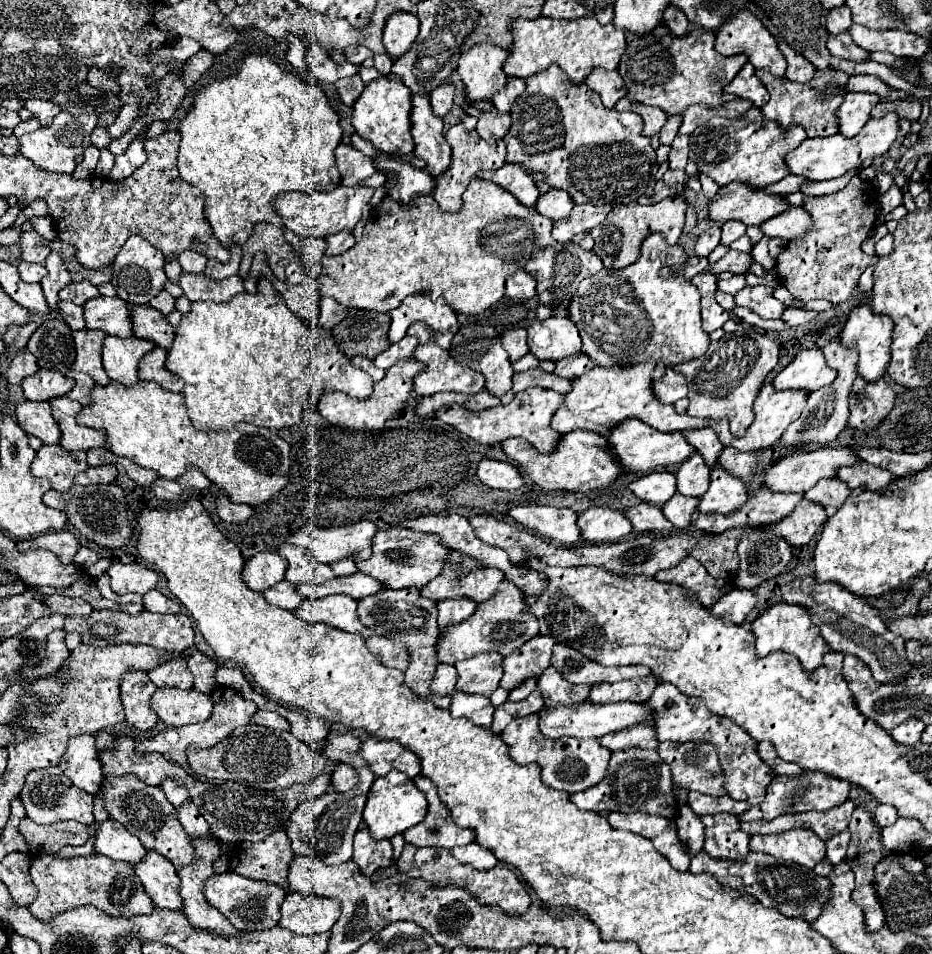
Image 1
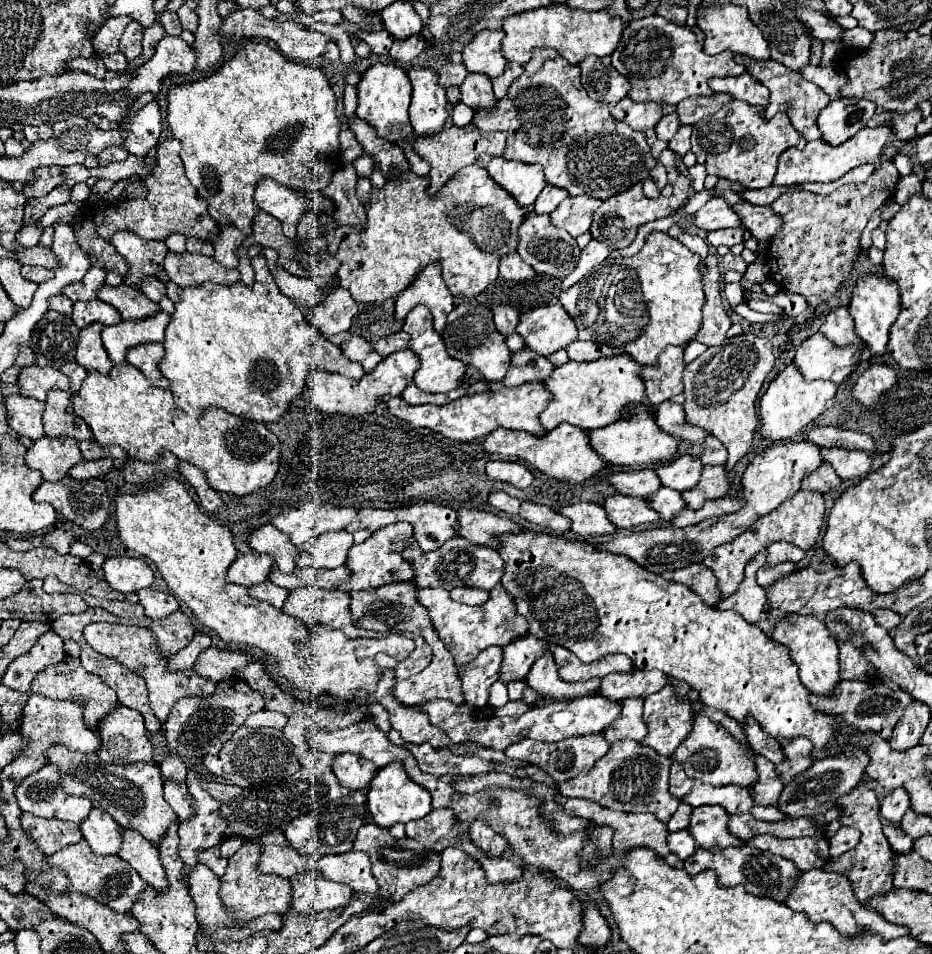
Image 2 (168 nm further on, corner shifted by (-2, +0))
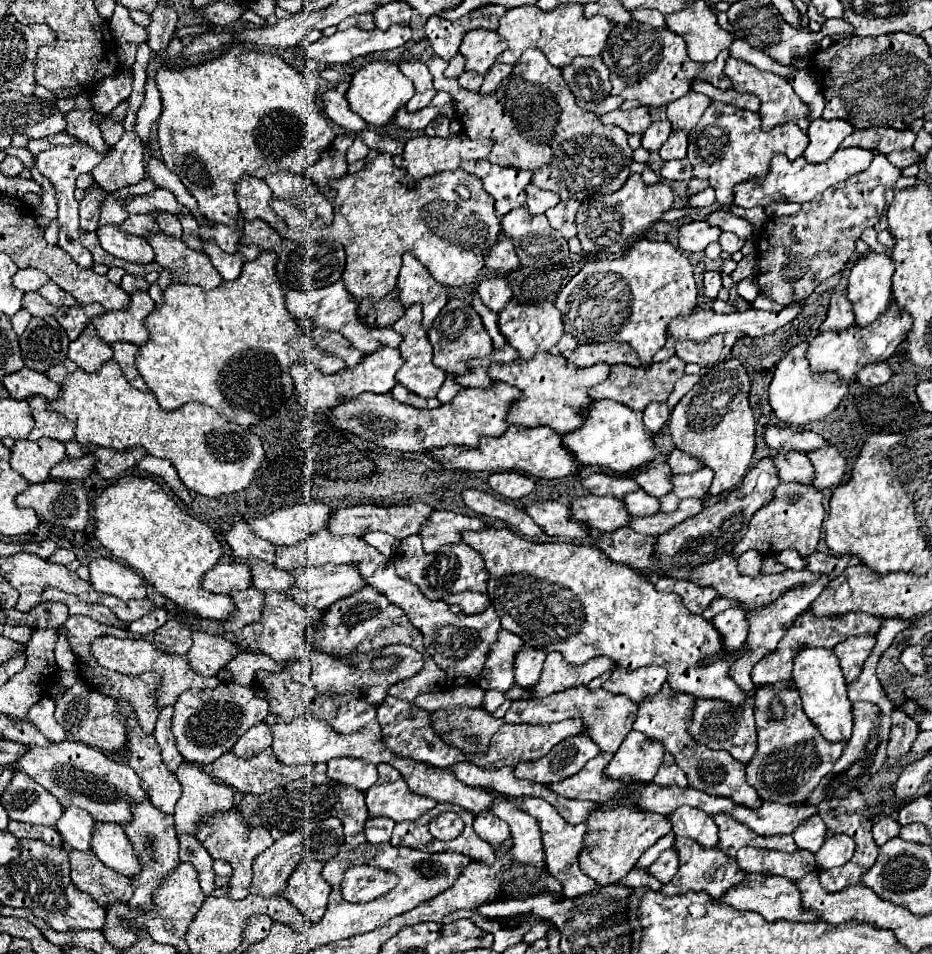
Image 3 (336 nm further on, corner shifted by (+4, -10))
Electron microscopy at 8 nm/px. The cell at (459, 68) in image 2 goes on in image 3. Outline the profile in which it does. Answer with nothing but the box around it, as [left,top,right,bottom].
[443,53,465,79]

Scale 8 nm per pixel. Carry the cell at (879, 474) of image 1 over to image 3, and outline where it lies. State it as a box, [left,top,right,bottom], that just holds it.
[807,445,847,489]

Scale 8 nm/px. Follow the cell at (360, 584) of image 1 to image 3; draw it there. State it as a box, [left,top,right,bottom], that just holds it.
[247,559,295,591]

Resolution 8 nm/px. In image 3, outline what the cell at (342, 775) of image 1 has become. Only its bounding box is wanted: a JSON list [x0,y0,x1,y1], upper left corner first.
[327,757,377,791]

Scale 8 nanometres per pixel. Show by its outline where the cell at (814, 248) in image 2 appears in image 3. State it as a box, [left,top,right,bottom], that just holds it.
[757,155,901,305]

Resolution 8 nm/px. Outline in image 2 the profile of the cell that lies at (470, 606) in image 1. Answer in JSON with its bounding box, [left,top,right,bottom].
[451,587,489,605]

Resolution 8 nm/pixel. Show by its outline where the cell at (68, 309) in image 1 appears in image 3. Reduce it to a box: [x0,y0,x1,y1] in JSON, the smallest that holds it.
[25,293,57,317]

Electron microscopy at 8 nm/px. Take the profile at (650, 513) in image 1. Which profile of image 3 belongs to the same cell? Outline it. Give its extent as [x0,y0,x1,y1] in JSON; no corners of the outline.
[571,497,631,533]

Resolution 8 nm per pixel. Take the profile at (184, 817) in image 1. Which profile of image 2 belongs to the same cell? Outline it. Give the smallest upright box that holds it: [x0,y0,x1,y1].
[165,781,193,821]

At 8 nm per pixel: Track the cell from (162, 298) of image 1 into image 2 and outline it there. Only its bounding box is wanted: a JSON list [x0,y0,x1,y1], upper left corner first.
[141,277,165,303]

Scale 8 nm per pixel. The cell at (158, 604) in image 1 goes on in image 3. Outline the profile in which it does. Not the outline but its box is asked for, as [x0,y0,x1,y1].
[129,607,169,635]

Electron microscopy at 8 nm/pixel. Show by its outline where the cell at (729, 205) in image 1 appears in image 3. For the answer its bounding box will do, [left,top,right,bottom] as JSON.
[679,221,721,253]

